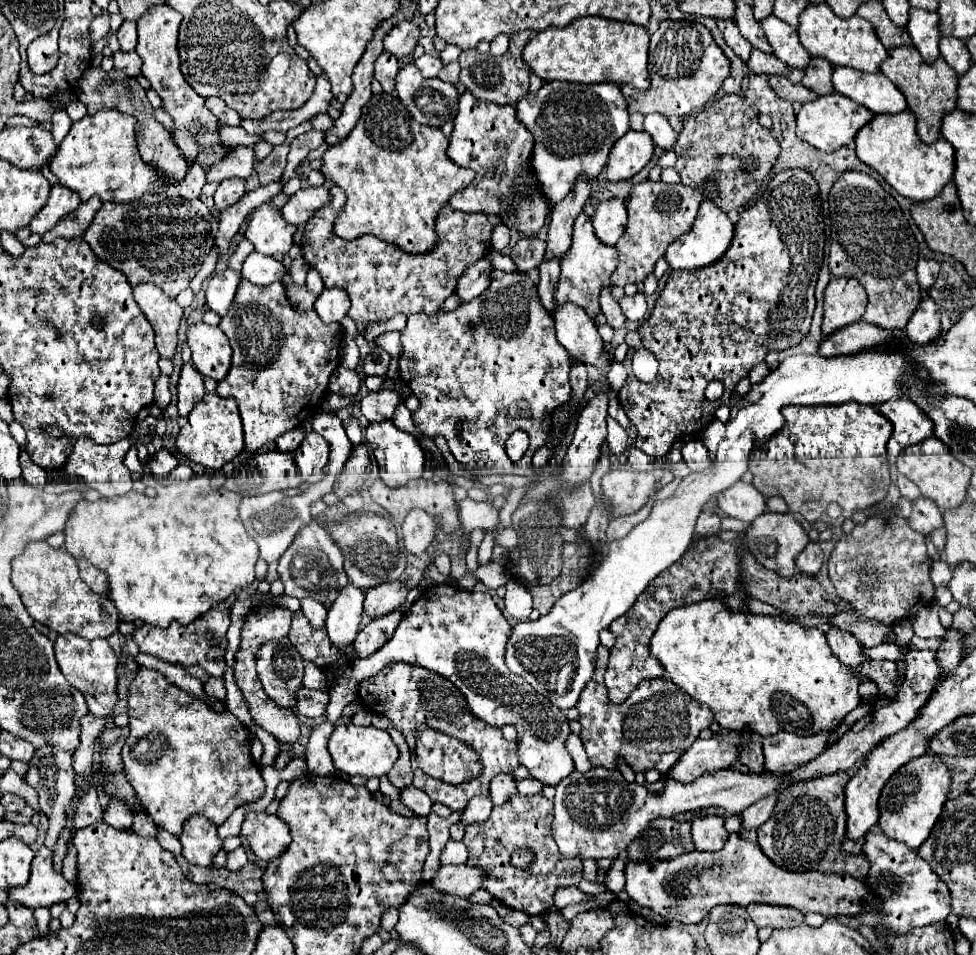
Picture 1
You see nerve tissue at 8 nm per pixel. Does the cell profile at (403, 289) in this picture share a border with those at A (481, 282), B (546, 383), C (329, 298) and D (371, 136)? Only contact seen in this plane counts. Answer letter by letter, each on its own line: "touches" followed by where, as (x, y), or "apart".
A: touches (465, 269)
B: touches (424, 313)
C: touches (346, 293)
D: touches (379, 237)

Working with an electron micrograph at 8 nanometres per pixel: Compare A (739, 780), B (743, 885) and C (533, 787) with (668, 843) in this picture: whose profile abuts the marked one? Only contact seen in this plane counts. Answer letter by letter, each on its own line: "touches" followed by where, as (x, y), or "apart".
A: touches (644, 830)
B: touches (660, 859)
C: apart

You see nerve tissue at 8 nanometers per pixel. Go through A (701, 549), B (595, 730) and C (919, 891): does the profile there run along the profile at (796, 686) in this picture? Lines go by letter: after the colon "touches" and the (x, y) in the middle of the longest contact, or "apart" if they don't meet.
A: touches (686, 605)
B: touches (690, 696)
C: apart

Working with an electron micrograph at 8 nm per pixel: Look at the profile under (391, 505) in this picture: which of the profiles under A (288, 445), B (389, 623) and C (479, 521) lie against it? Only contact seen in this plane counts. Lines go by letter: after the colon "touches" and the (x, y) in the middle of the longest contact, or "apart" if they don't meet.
A: apart
B: apart
C: touches (458, 515)

